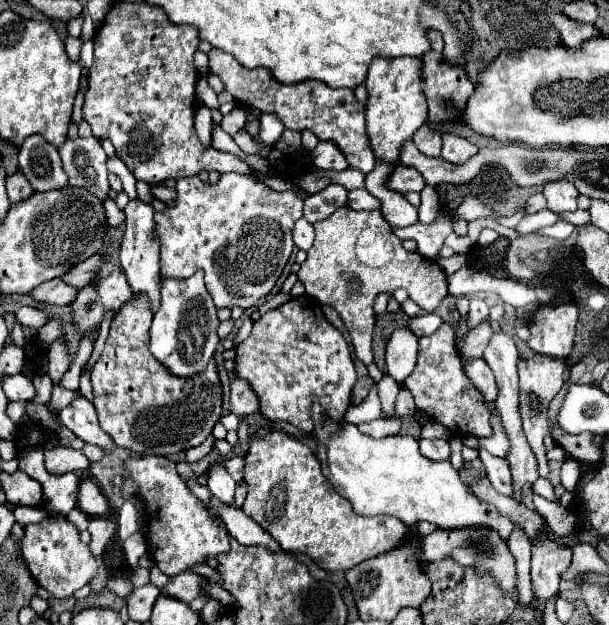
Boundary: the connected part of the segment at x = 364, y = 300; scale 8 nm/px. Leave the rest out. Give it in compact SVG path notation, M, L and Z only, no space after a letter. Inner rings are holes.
M339 207L331 217L317 221L313 227L315 243L307 251L307 261L301 265L297 277L307 295L323 305L331 305L341 315L351 333L355 355L365 365L373 363L373 301L379 293L393 293L397 287L405 287L409 297L427 313L435 311L447 297L447 277L441 267L419 253L405 251L401 239L391 231L379 211L353 211L349 207ZM353 279L359 279L357 291L349 291Z

